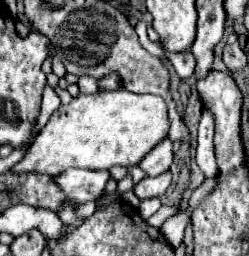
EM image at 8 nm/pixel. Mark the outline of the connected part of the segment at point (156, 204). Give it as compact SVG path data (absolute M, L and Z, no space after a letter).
M150 197L150 199L144 199L144 201L140 201L140 207L138 207L138 211L140 211L140 215L142 215L142 219L150 219L158 209L160 209L160 199L158 197Z

